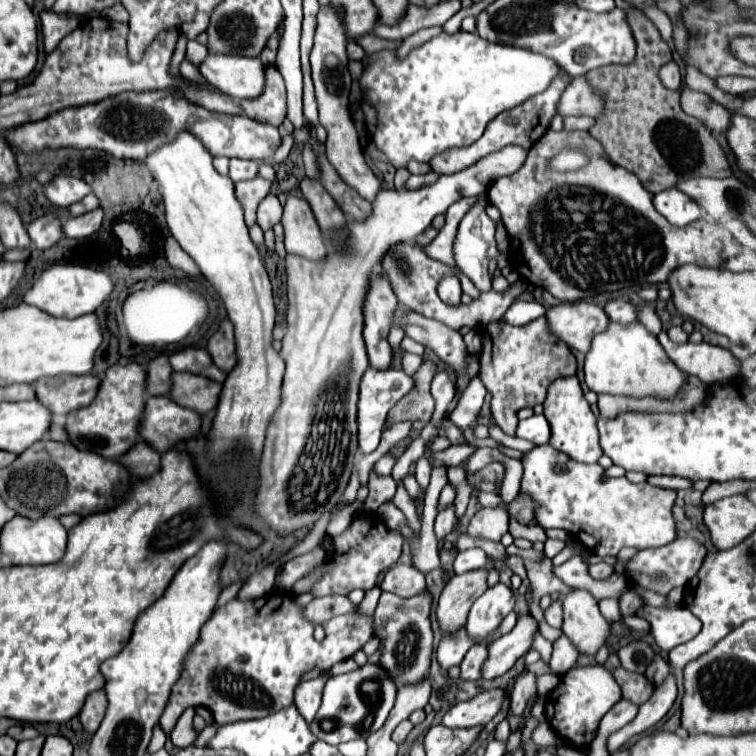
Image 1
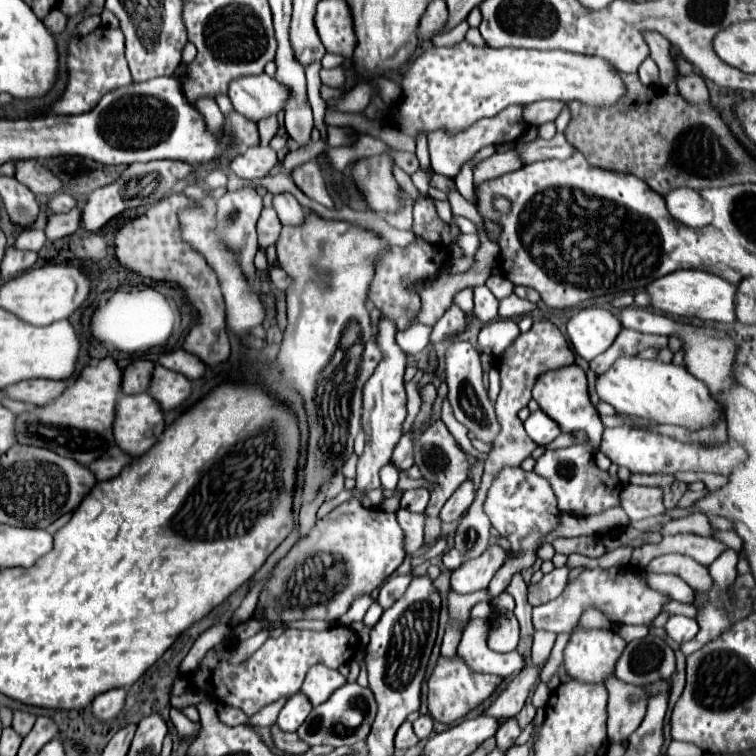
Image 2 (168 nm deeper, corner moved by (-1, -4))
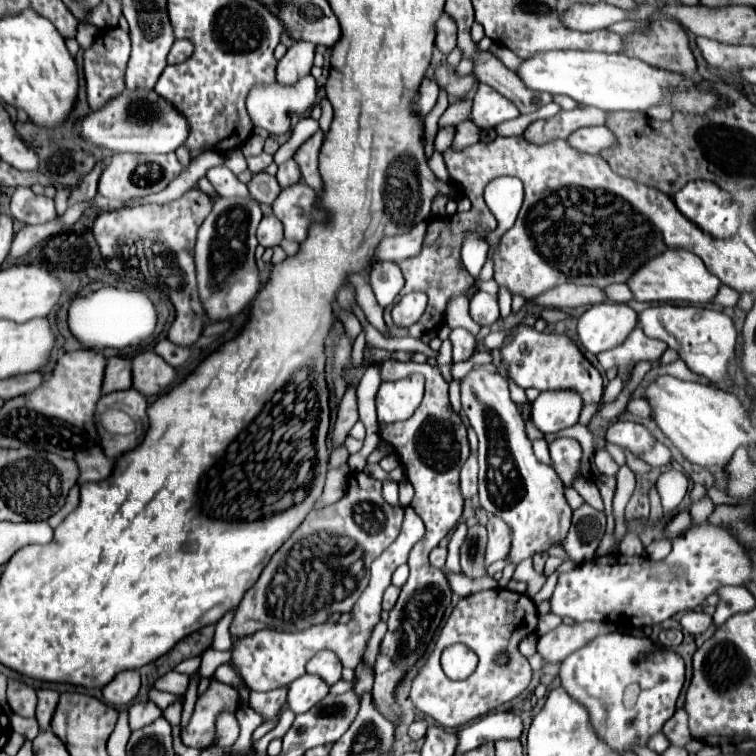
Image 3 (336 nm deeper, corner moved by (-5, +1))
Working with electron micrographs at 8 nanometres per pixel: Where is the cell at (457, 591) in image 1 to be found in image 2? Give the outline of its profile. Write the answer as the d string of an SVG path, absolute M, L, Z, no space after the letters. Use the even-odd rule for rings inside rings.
M498 543L488 545L488 549L480 557L466 561L462 563L462 567L452 571L454 591L472 593L488 587L490 579L494 577L498 567L504 563L504 559L506 559L506 551Z

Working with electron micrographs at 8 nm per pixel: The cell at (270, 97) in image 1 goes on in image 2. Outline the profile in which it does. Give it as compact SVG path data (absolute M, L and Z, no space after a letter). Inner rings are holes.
M270 117L270 119L262 119L258 123L258 131L260 131L260 143L258 147L264 147L270 143L270 139L276 135L276 129L278 129L278 123L276 123L276 117Z

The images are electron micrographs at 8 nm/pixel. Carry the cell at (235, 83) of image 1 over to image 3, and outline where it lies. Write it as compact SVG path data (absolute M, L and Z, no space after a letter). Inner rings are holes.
M308 74L294 84L272 82L272 84L264 84L264 86L262 84L254 86L248 92L246 108L248 108L248 114L250 114L254 126L260 126L260 128L268 130L270 134L280 136L280 134L286 134L290 130L290 120L294 114L298 114L298 112L306 114L316 102L318 102L318 86L316 86L314 76Z

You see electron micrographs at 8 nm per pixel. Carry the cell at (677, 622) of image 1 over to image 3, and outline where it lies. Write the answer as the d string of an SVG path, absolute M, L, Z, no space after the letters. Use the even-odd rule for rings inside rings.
M686 612L680 618L680 626L682 626L682 630L686 630L692 636L702 634L710 626L710 616L704 612Z

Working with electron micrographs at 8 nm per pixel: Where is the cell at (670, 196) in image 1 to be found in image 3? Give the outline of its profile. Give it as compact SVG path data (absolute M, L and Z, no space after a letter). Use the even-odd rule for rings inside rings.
M688 182L682 190L678 190L674 194L674 204L678 206L678 210L696 226L700 226L704 232L708 232L710 236L718 236L718 238L730 238L738 232L738 218L740 218L740 210L738 206L734 206L734 202L730 200L730 194L726 190L722 190L720 186L716 186L714 182Z

